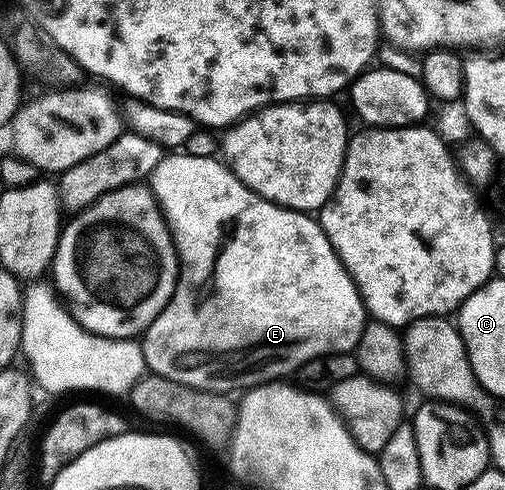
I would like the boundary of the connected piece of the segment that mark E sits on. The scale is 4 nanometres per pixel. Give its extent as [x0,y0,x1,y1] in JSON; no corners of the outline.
[140,151,367,391]

